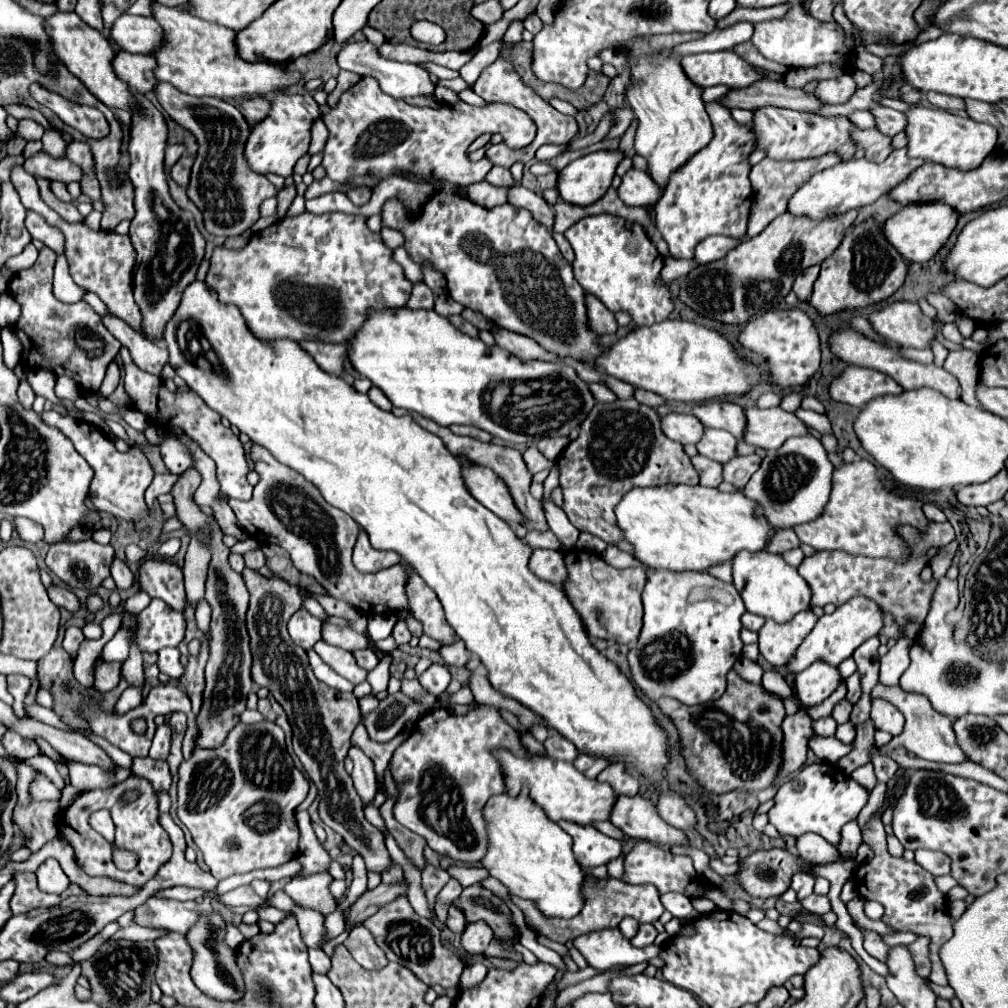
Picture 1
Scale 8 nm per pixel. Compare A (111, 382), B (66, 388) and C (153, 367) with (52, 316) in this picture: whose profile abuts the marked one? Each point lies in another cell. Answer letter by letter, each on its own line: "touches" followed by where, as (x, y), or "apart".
A: touches (105, 374)
B: touches (73, 381)
C: touches (109, 332)

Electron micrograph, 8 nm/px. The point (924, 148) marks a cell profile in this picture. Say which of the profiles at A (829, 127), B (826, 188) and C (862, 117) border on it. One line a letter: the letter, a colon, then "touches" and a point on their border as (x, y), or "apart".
A: apart
B: touches (914, 156)
C: apart

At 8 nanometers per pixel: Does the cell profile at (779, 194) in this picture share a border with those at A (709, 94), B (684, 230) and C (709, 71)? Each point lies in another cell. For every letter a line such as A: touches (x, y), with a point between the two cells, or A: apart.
A: apart
B: touches (751, 202)
C: apart

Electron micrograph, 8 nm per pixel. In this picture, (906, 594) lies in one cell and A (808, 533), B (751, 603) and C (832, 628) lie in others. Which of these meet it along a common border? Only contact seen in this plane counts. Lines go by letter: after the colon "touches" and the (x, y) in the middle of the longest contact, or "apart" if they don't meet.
A: touches (885, 558)
B: touches (807, 585)
C: touches (867, 597)

